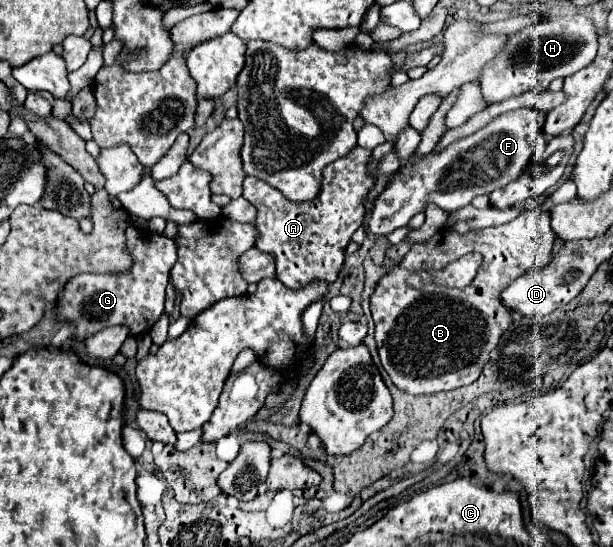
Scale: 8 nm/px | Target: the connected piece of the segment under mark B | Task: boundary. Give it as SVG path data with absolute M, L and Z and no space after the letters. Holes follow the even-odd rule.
M527 210L513 222L503 226L469 230L465 234L459 234L455 230L439 230L431 240L413 244L403 262L393 266L393 270L379 280L375 292L371 294L371 314L375 322L377 350L381 364L391 376L393 384L409 394L437 394L475 382L481 376L483 366L489 362L489 352L499 344L503 332L511 326L511 310L503 308L503 300L499 300L503 288L507 288L515 278L529 272L531 268L539 268L551 262L555 238L557 236L553 234L549 214ZM471 252L479 252L483 256L483 262L477 270L475 280L467 288L447 288L435 282L429 282L423 288L411 288L407 284L409 274L443 270L447 264L451 264L451 260L459 260L459 256Z

